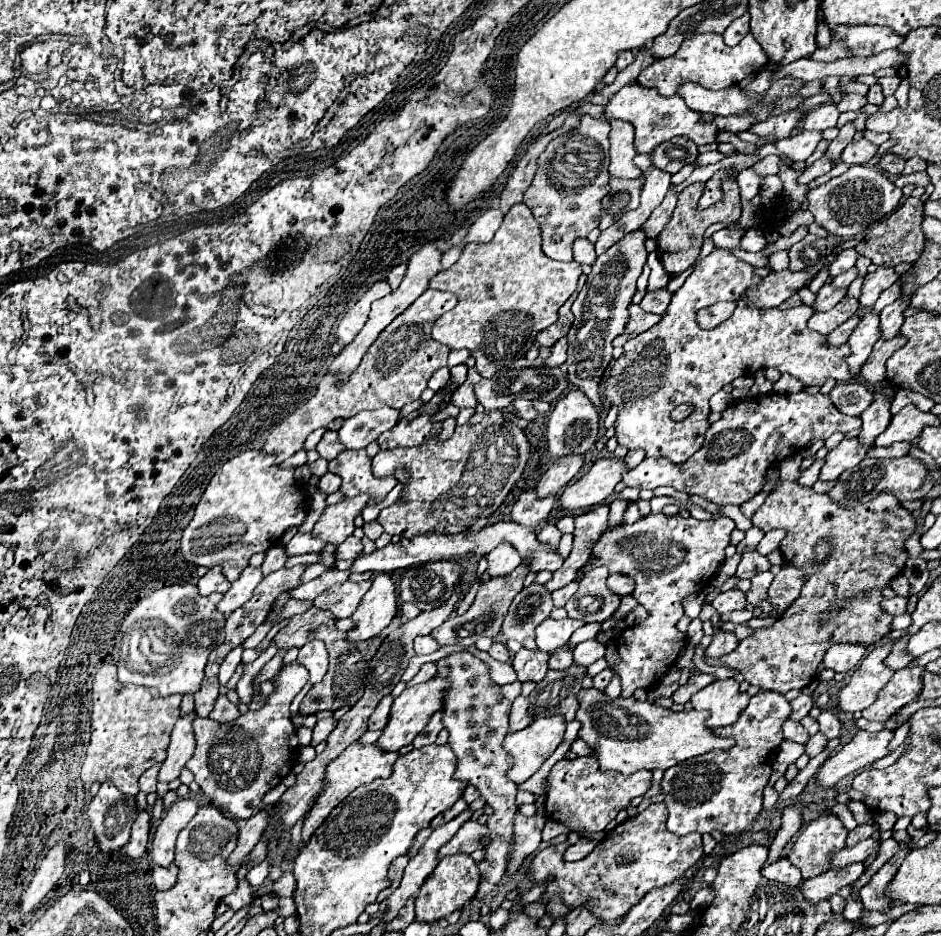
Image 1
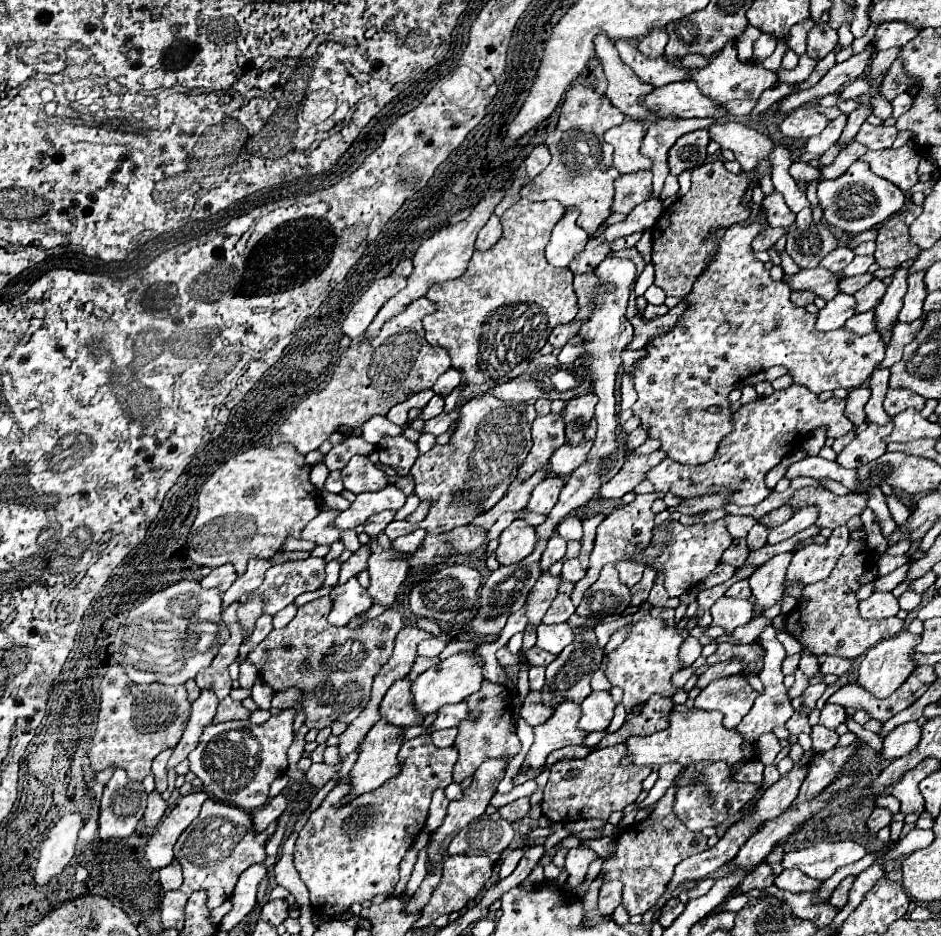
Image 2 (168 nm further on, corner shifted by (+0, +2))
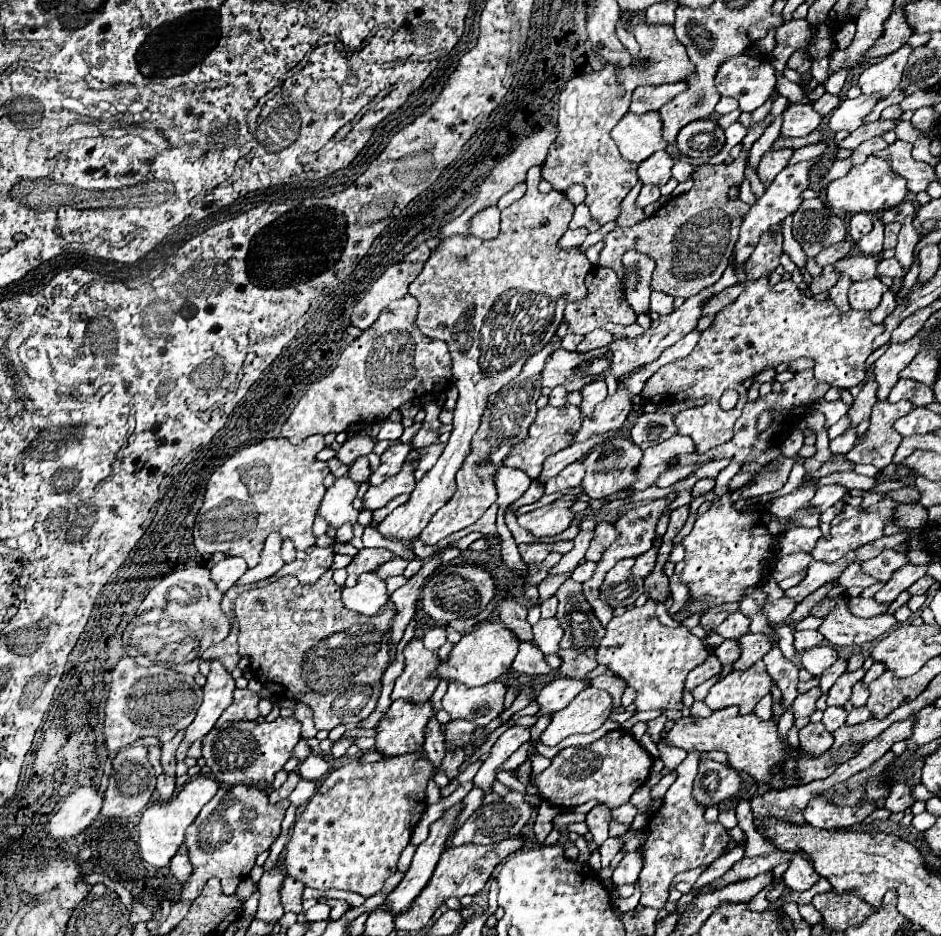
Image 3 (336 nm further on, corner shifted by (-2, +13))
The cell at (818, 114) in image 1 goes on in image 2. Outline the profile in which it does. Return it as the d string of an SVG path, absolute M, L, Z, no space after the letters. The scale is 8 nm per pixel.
M800 107L784 117L780 131L792 139L808 139L812 135L818 135L828 123L830 121L826 115L818 113L814 107Z

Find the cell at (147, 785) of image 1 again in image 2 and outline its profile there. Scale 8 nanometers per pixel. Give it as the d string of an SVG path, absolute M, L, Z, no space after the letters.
M166 749L152 763L152 773L154 773L154 781L156 781L156 791L158 793L166 791L166 763L168 763L170 755L172 755L172 749Z

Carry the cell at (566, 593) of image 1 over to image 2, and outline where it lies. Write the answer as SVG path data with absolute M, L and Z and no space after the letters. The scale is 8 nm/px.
M558 593L550 605L550 609L544 615L544 623L564 623L572 613L574 613L574 603L570 599L570 595L566 593Z

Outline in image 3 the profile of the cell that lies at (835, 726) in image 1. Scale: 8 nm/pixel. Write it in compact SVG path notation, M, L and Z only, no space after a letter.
M858 668L854 672L844 672L828 692L828 706L844 706L846 700L850 700L852 696L852 686L858 680L862 680L864 674L866 674L864 668Z

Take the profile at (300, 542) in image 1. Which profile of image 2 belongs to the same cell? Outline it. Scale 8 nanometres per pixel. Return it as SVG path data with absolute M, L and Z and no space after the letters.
M322 511L322 513L318 513L318 517L314 517L302 529L300 539L308 539L308 541L312 541L316 545L330 545L330 543L338 541L340 539L340 531L330 527L330 523L334 521L336 515L338 515L336 511Z

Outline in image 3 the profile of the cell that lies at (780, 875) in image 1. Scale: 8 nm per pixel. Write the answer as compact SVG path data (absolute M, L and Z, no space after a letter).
M792 858L790 868L784 874L784 882L790 890L804 892L810 886L814 886L820 880L820 874L812 868L812 864L806 858Z

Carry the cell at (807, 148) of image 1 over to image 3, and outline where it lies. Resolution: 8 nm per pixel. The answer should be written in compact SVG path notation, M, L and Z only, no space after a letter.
M858 96L854 100L844 100L838 110L832 112L830 120L828 120L828 126L832 132L838 132L838 130L848 130L848 132L854 132L856 128L860 128L864 124L864 118L872 112L872 108L876 106L876 102L880 100L882 96Z

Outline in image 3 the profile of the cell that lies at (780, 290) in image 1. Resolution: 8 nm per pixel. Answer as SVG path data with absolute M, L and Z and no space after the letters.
M856 254L856 256L846 256L842 260L836 262L836 270L838 274L844 274L844 276L850 276L854 282L856 280L870 280L874 276L878 276L876 272L876 266L882 258L880 256L864 256L864 254Z

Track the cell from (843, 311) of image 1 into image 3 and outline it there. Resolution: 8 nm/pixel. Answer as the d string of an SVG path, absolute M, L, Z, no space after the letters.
M840 276L840 280L828 290L830 300L834 300L838 310L850 310L850 304L848 304L848 288L850 288L850 284L852 284L850 278Z

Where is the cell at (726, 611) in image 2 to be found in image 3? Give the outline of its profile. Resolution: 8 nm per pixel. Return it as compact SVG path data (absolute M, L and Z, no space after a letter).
M734 612L722 624L714 626L712 632L720 634L726 640L740 640L744 634L748 634L748 624L750 618L746 618L742 612Z

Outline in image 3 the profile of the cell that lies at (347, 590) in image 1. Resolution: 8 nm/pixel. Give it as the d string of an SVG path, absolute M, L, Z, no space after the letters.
M368 572L358 578L358 584L354 588L342 590L342 602L346 608L356 610L366 616L378 614L378 610L388 602L388 590L386 582L380 580L376 574Z

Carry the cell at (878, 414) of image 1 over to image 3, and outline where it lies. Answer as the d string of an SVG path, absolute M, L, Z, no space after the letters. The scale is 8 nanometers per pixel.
M910 338L908 342L892 342L890 348L876 360L874 364L874 376L878 382L878 400L886 400L894 384L898 382L900 370L912 362L912 358L918 354L922 346L922 338Z

